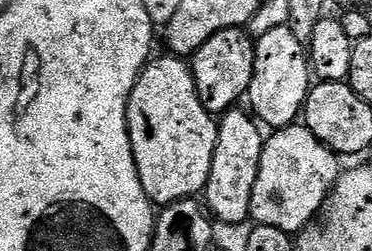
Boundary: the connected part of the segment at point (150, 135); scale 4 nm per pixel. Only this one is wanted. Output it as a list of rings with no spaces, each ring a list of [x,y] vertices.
[[[170,53],[152,58],[139,75],[137,85],[129,97],[127,106],[127,132],[131,138],[133,157],[141,185],[152,204],[179,203],[182,199],[198,196],[209,181],[209,169],[213,165],[213,153],[217,145],[219,124],[216,116],[205,109],[199,99],[191,64],[186,58]]]

